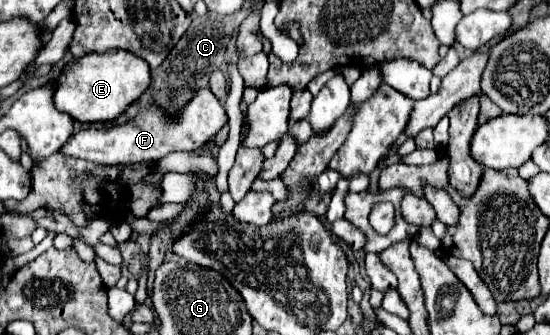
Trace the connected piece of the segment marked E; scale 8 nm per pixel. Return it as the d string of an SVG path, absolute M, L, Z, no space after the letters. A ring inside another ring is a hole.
M110 50L110 54L90 54L90 58L76 58L64 66L56 82L58 90L54 92L54 106L58 106L58 110L80 122L106 122L120 116L124 108L146 90L150 84L150 68L134 54Z

